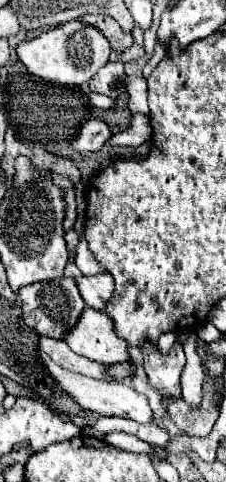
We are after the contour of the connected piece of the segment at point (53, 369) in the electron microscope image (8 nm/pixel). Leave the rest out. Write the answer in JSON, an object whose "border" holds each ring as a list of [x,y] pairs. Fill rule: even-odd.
{"border":[[[37,350],[37,356],[41,360],[41,366],[45,368],[45,372],[49,374],[49,378],[63,390],[67,392],[79,406],[83,408],[91,408],[91,410],[97,410],[101,414],[107,414],[107,416],[121,416],[121,418],[131,418],[135,422],[141,422],[141,424],[149,424],[153,414],[149,410],[149,404],[147,400],[133,392],[127,384],[123,382],[105,382],[105,380],[95,380],[95,378],[89,378],[89,376],[83,376],[83,374],[75,374],[75,372],[69,372],[61,366],[57,366],[43,350]]]}

